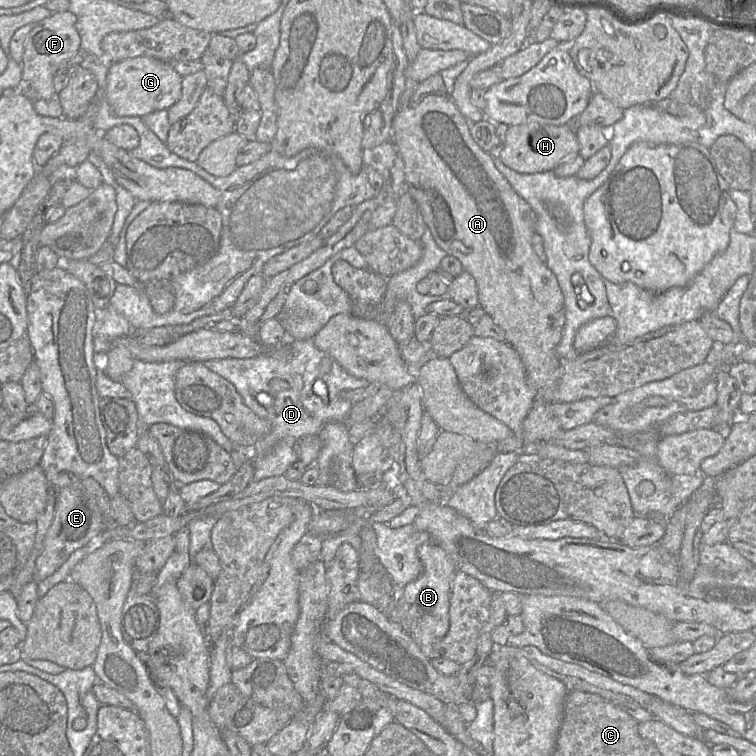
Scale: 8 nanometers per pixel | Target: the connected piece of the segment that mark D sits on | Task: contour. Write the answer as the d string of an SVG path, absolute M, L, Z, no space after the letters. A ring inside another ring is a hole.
M286 337L285 342L274 348L272 354L254 358L225 358L202 362L204 366L229 381L240 394L244 404L258 417L270 424L270 432L252 448L253 454L262 453L273 446L272 450L255 462L255 472L251 482L283 475L297 462L294 444L305 435L319 434L328 422L343 422L353 408L353 404L340 397L342 391L366 388L368 381L352 376L331 356L319 350L313 339L295 340ZM272 379L285 381L288 388L277 395L271 393L268 383ZM321 380L327 387L327 401L314 394L313 385Z

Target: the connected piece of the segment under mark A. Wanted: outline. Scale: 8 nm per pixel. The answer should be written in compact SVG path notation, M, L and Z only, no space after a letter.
M440 73L430 76L418 87L408 104L398 109L392 122L392 143L402 159L405 172L405 190L412 196L421 212L423 220L430 229L437 245L449 255L455 256L463 265L465 271L470 273L477 284L479 305L485 310L493 321L505 332L506 343L512 346L519 354L525 368L526 380L529 387L535 392L536 400L524 421L524 437L527 443L532 442L553 442L560 432L565 432L559 423L549 412L549 405L543 401L543 392L554 387L561 374L564 360L556 352L561 341L565 325L564 297L555 274L547 267L546 263L540 260L532 246L532 236L536 233L536 214L531 206L513 189L504 175L495 167L492 156L482 150L473 140L470 133L470 123L460 113L451 95L447 92Z

